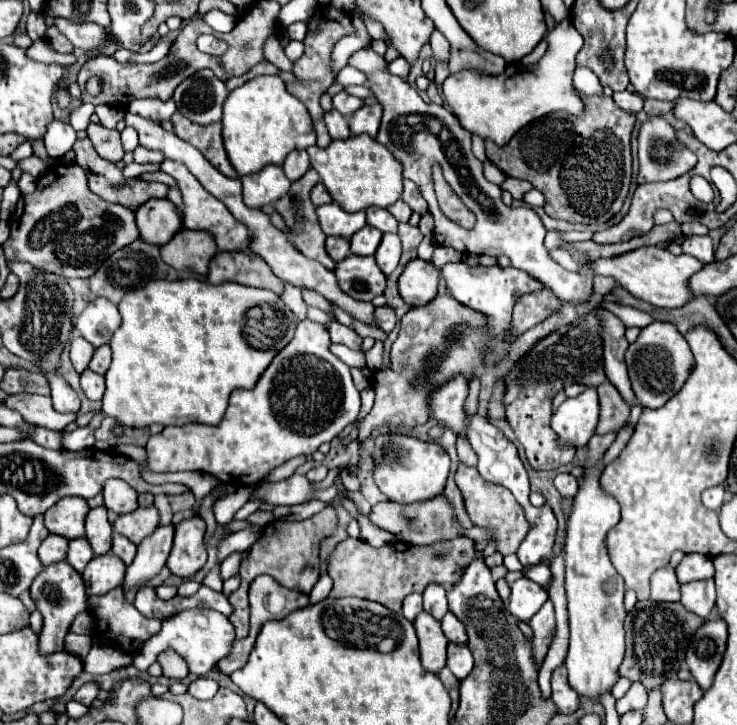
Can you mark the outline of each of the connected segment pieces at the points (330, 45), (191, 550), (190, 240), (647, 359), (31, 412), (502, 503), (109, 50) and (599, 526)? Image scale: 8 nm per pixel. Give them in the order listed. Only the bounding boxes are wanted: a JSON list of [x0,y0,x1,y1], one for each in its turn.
[[286,5,354,147],[166,517,206,577],[160,229,216,275],[626,321,694,409],[2,393,76,429],[456,463,528,555],[54,17,118,55],[566,433,624,703]]

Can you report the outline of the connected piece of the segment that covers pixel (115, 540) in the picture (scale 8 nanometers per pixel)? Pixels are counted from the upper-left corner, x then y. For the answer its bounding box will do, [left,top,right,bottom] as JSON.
[112,533,136,565]

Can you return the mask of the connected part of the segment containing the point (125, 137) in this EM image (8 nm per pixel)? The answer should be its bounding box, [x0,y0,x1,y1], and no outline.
[122,127,138,151]

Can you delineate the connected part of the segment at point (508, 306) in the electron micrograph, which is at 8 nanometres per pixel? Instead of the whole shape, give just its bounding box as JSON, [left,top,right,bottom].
[440,261,542,337]

